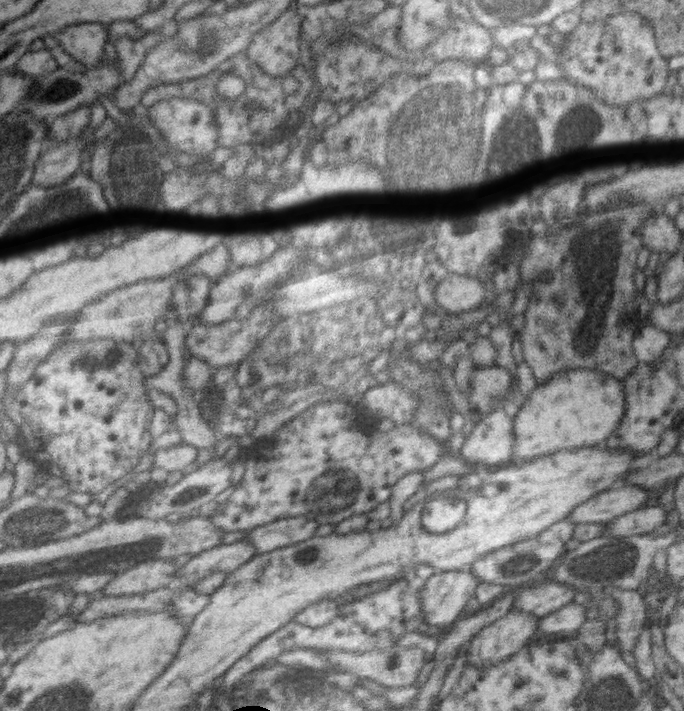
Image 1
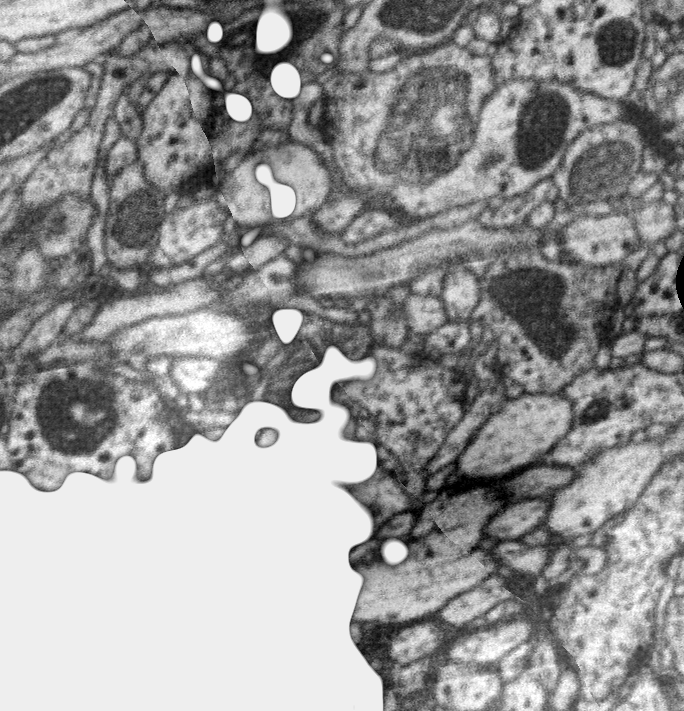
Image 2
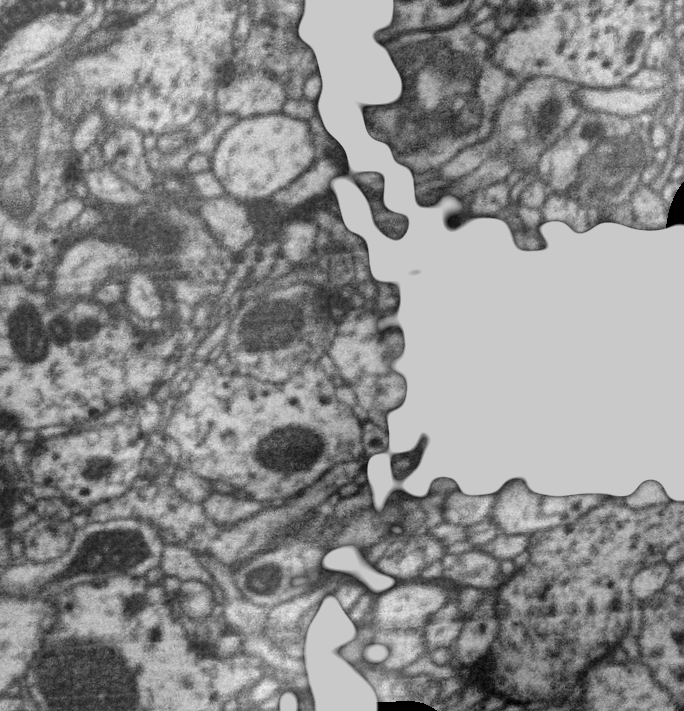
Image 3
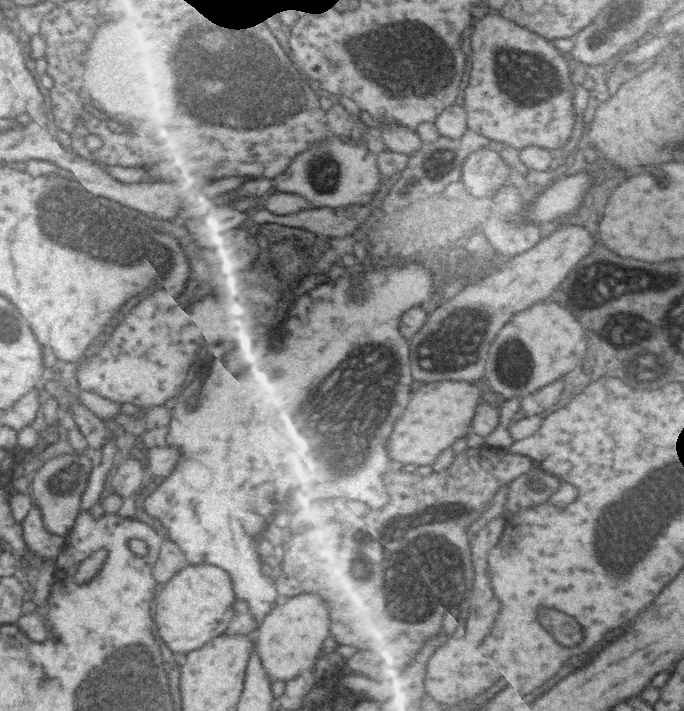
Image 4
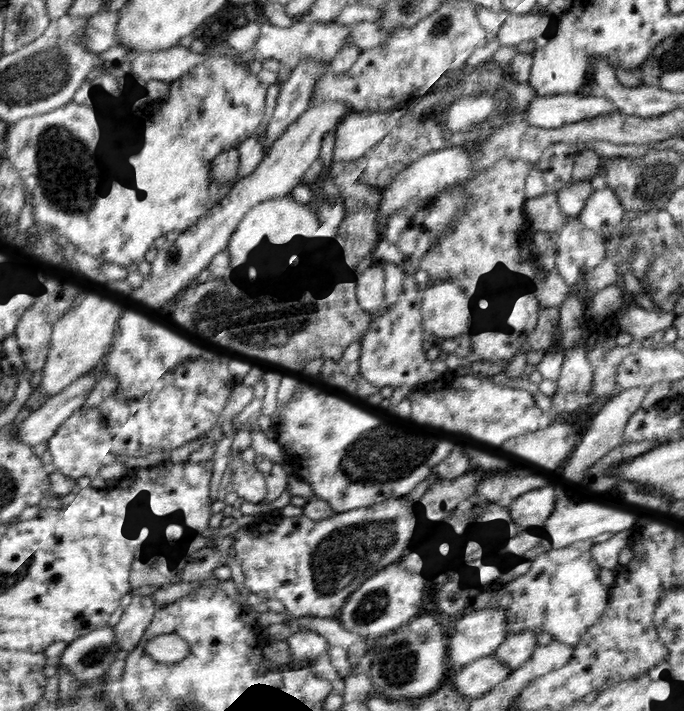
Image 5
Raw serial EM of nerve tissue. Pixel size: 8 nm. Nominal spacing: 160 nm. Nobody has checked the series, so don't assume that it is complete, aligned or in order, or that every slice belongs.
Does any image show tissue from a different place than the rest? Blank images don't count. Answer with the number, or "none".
4

